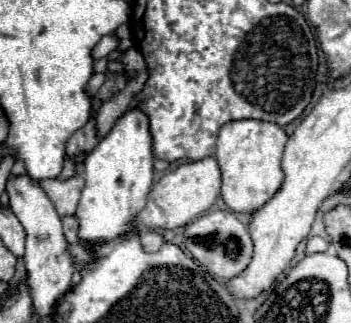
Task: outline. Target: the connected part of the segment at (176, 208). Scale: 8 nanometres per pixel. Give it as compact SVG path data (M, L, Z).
M205 157L195 163L185 163L185 165L177 167L175 171L165 173L153 185L153 189L149 191L145 209L141 213L137 213L131 227L133 227L133 231L143 231L143 229L165 231L165 229L185 227L189 221L193 221L195 217L199 217L211 209L211 205L219 197L219 189L221 189L221 171L213 157Z

